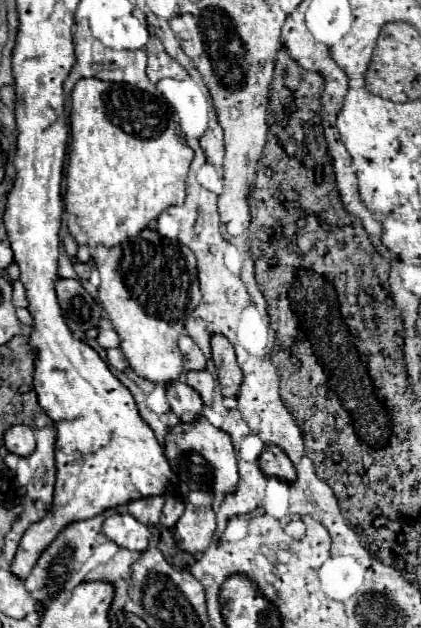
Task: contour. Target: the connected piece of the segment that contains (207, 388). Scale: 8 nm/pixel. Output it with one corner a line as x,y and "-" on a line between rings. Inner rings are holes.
190,371
190,373
186,375
186,383
200,393
200,397
202,397
202,401
204,401
204,407
212,407
214,377
212,377
208,371

